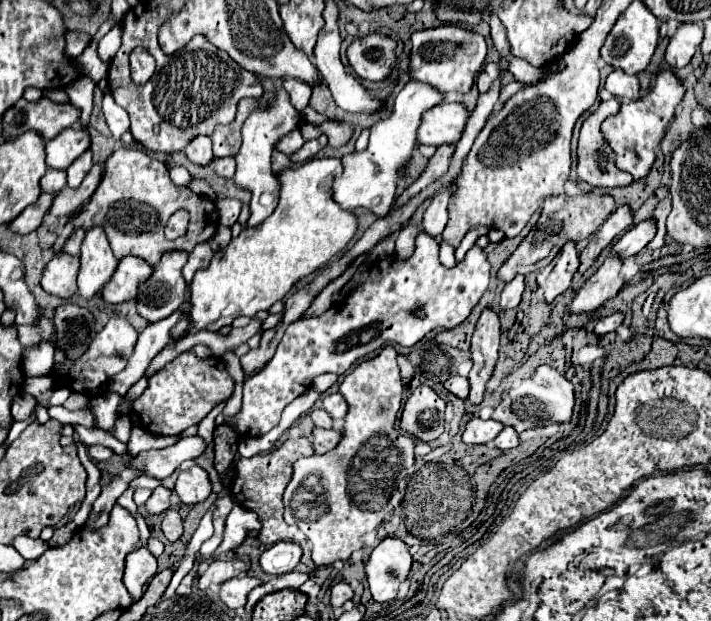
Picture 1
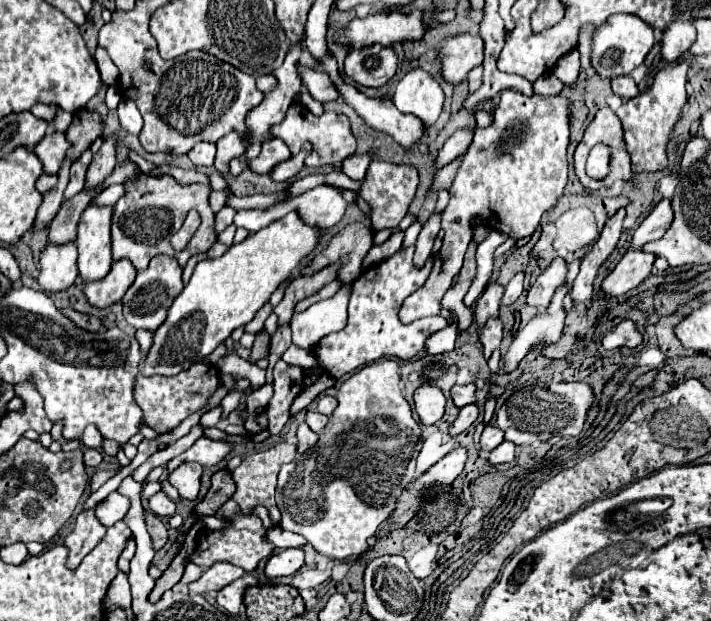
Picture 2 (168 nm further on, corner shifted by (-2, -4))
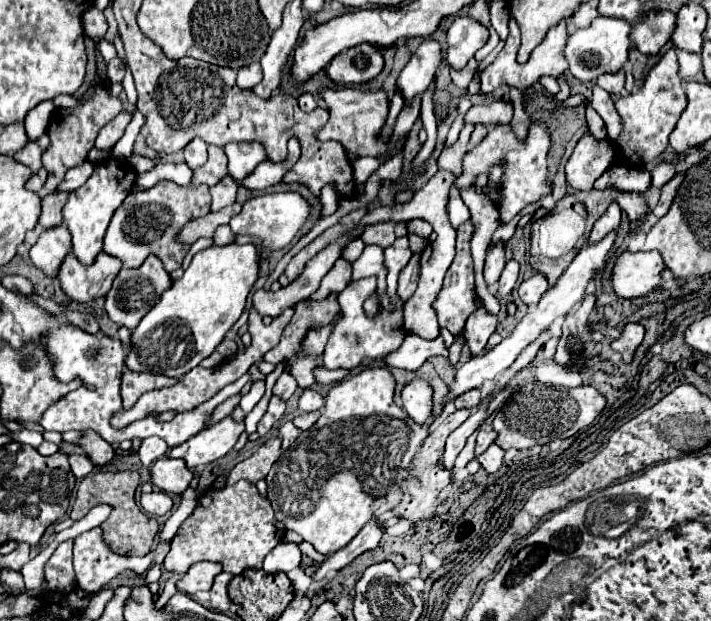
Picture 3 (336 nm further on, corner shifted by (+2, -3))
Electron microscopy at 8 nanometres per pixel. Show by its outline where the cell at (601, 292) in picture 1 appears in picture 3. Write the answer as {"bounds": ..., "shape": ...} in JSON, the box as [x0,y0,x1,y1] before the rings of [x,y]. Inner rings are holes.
{"bounds":[612,252,664,298],"shape":[[[622,252],[616,260],[612,284],[622,298],[642,298],[660,288],[660,274],[664,270],[660,254],[654,252]]]}

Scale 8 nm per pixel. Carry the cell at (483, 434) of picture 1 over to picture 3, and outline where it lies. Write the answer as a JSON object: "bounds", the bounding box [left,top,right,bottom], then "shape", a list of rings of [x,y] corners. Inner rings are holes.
{"bounds":[476,420,496,456],"shape":[[[488,420],[488,422],[484,422],[484,424],[480,426],[480,430],[478,430],[478,438],[476,438],[476,456],[480,456],[494,440],[496,440],[496,432],[492,430],[492,424],[490,424],[490,420]]]}

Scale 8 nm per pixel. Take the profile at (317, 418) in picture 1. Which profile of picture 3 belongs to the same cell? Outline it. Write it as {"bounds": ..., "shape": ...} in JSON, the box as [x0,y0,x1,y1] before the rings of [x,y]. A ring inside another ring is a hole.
{"bounds":[294,412,320,430],"shape":[[[308,412],[308,414],[298,414],[296,418],[294,418],[294,426],[298,428],[298,430],[308,430],[316,420],[318,420],[318,416],[320,416],[320,412]]]}

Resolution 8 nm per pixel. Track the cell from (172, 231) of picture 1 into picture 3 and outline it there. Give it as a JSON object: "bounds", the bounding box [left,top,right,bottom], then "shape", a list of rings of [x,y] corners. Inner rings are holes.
{"bounds":[180,204,240,244],"shape":[[[232,204],[232,206],[228,206],[228,208],[224,208],[224,210],[220,210],[220,212],[210,212],[210,214],[206,214],[204,218],[196,218],[196,220],[192,220],[192,222],[188,222],[188,226],[180,232],[180,240],[182,242],[186,242],[186,244],[194,244],[198,238],[212,238],[214,236],[214,232],[216,232],[216,228],[218,226],[222,226],[222,224],[228,224],[230,222],[230,218],[236,214],[236,212],[240,212],[240,204]]]}

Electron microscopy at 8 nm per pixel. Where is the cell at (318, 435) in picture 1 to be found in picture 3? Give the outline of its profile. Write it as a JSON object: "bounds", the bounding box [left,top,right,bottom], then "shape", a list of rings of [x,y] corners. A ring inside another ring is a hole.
{"bounds":[278,422,300,450],"shape":[[[284,422],[278,432],[280,432],[280,438],[282,438],[282,450],[286,450],[296,440],[296,436],[300,434],[300,430],[292,422]]]}

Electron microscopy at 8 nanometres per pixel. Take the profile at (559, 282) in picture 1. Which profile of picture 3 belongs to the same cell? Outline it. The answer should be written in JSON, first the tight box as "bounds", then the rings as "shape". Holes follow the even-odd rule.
{"bounds":[518,274,548,306],"shape":[[[534,274],[532,278],[524,280],[518,288],[518,294],[520,294],[520,300],[528,306],[536,306],[542,298],[542,294],[548,290],[548,282],[542,274]]]}

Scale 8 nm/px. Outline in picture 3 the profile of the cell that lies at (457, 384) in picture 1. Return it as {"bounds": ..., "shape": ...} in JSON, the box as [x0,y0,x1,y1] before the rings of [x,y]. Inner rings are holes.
{"bounds":[454,390,480,410],"shape":[[[470,390],[466,394],[460,394],[454,400],[454,404],[456,404],[456,408],[468,408],[468,410],[476,408],[480,404],[480,390]]]}

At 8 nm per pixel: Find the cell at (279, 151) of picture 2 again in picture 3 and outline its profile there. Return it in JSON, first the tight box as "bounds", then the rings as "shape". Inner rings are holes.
{"bounds":[224,142,264,182],"shape":[[[230,142],[224,146],[224,152],[228,156],[228,174],[240,182],[240,178],[246,178],[252,174],[252,170],[258,166],[258,162],[264,162],[264,148],[260,148],[258,142],[250,144],[236,144]]]}

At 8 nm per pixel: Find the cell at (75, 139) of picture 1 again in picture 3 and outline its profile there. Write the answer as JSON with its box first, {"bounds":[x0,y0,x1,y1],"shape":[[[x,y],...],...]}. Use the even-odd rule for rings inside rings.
{"bounds":[12,136,48,174],"shape":[[[42,136],[40,140],[34,140],[34,142],[28,142],[20,152],[16,152],[12,158],[16,162],[22,162],[24,166],[28,166],[32,170],[32,174],[42,168],[42,162],[40,162],[40,156],[44,152],[44,148],[48,148],[48,136]],[[46,140],[46,142],[44,142]]]}

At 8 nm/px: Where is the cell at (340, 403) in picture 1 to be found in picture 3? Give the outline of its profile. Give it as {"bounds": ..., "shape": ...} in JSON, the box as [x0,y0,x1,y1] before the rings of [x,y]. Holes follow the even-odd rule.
{"bounds":[298,390,324,412],"shape":[[[304,390],[302,394],[300,394],[300,398],[298,398],[298,410],[300,412],[312,412],[312,410],[322,410],[322,406],[324,406],[324,398],[318,394],[318,392],[314,392],[314,390]]]}

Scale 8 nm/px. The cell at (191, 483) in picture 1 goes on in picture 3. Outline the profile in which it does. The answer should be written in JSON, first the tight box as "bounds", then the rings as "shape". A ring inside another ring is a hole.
{"bounds":[150,458,192,494],"shape":[[[158,458],[150,466],[150,482],[168,494],[182,494],[192,480],[192,472],[180,460]]]}

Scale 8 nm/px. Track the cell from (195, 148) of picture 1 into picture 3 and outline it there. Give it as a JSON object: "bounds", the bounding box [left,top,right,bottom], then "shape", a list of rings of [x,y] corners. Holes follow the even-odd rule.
{"bounds":[184,138,206,170],"shape":[[[194,138],[186,148],[184,148],[184,162],[196,170],[206,162],[206,142],[200,138]]]}

